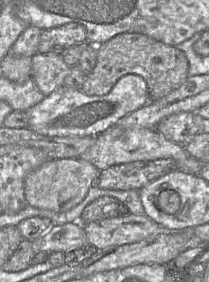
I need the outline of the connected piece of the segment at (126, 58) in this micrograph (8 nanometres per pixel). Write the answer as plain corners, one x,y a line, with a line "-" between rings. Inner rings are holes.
141,33
118,34
96,46
96,53
95,67
86,76
81,88
88,96
106,95
121,77
136,74
146,81
150,100
158,100
180,86
189,76
189,62
183,51

